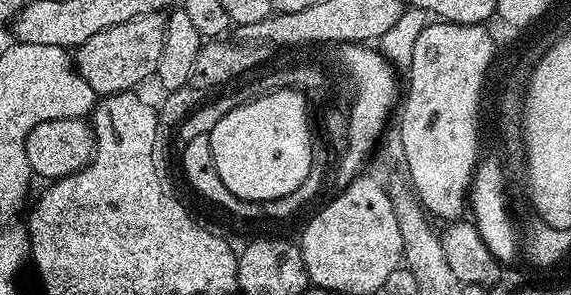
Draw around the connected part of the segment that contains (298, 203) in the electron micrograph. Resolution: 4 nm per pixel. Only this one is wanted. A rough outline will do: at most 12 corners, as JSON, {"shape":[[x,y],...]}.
{"shape":[[208,135],[184,141],[181,166],[201,197],[237,218],[289,218],[323,190],[320,169],[270,202],[235,196]]}

